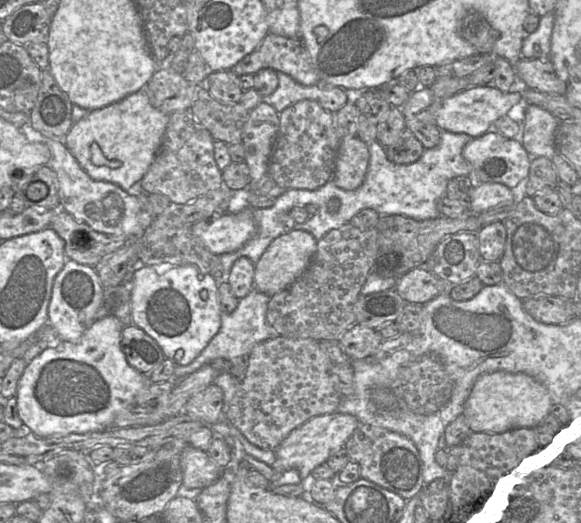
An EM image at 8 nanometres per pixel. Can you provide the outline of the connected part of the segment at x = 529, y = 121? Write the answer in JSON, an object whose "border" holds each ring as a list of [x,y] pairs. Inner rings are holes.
{"border":[[[528,105],[525,112],[522,145],[532,157],[552,159],[557,153],[556,132],[560,121],[548,111]]]}

